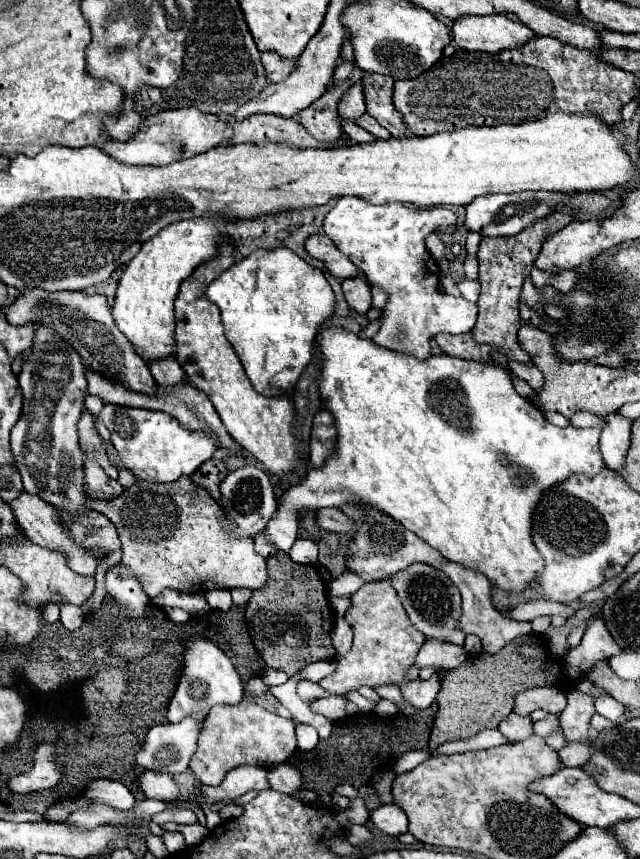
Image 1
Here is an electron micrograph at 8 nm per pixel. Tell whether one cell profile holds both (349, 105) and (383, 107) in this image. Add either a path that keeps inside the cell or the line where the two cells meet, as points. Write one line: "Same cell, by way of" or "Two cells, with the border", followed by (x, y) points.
Two cells, with the border (361, 80), (363, 82), (366, 113)

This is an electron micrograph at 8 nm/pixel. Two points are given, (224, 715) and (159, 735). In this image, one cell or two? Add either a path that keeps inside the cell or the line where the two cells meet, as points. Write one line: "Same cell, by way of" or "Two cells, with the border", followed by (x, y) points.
Two cells, with the border (189, 769), (191, 757), (195, 754), (195, 749), (197, 749), (198, 736), (200, 735), (200, 732), (203, 730), (203, 721)

